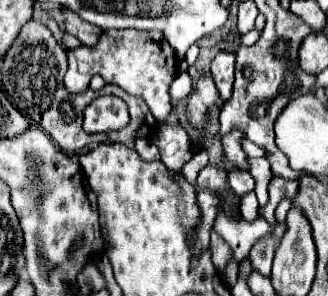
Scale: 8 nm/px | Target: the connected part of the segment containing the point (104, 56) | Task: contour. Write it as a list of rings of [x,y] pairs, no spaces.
[[[119,29],[105,31],[95,47],[77,47],[67,51],[69,71],[65,75],[65,85],[71,93],[79,93],[87,89],[93,75],[101,75],[107,83],[119,85],[131,95],[139,95],[145,99],[149,111],[153,113],[157,123],[165,123],[171,113],[169,85],[177,77],[177,61],[167,61],[165,51],[157,41],[153,41],[145,31],[135,29]]]

